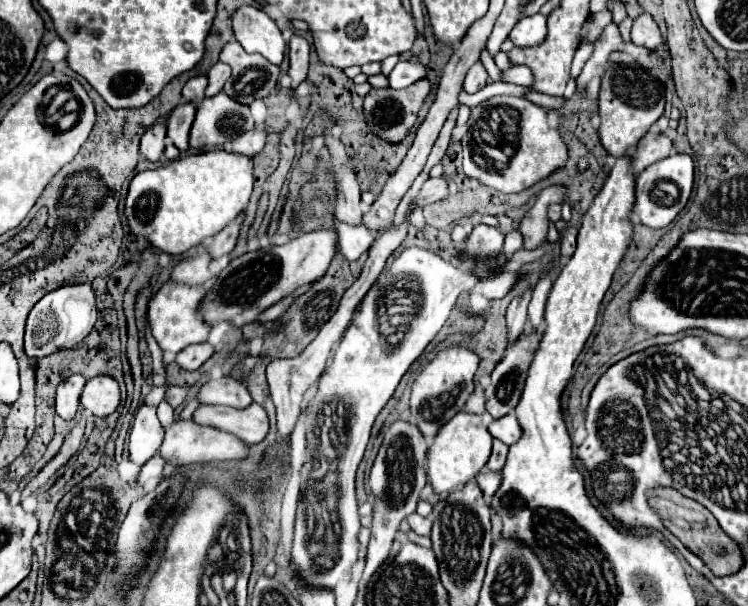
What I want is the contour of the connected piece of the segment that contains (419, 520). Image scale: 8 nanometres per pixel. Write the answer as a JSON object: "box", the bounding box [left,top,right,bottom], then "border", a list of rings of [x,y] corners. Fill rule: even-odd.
{"box":[408,513,432,535],"border":[[[412,513],[412,515],[408,517],[408,523],[410,523],[410,527],[412,527],[414,533],[418,533],[418,535],[430,535],[432,519],[426,519],[426,517],[420,517],[420,515]]]}

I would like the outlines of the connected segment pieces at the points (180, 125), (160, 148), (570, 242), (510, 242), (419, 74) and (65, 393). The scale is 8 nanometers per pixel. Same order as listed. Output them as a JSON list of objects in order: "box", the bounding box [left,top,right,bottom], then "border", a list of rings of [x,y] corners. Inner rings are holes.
[{"box":[168,103,196,151],"border":[[[180,103],[168,115],[168,137],[180,151],[188,149],[188,133],[190,133],[194,115],[196,115],[194,103]]]},{"box":[140,117,166,161],"border":[[[160,117],[152,127],[146,129],[140,141],[140,153],[148,161],[160,161],[164,155],[164,139],[166,139],[166,117]]]},{"box":[560,227,578,259],"border":[[[568,227],[562,235],[562,243],[560,243],[560,253],[562,259],[570,259],[574,249],[576,249],[576,235],[578,235],[578,227]]]},{"box":[504,231,522,253],"border":[[[510,231],[510,233],[506,235],[506,243],[504,243],[504,245],[506,245],[506,247],[504,247],[506,253],[518,251],[518,249],[522,247],[522,233],[520,233],[520,231]]]},{"box":[388,61,428,89],"border":[[[398,61],[396,67],[392,69],[388,81],[390,81],[392,89],[406,89],[412,83],[416,83],[418,79],[426,79],[426,77],[428,77],[426,67],[420,67],[412,61]]]},{"box":[56,375,86,419],"border":[[[72,375],[66,381],[62,381],[58,385],[58,393],[56,393],[56,413],[62,419],[72,419],[76,415],[78,403],[80,403],[80,393],[84,387],[86,379],[82,375]]]}]

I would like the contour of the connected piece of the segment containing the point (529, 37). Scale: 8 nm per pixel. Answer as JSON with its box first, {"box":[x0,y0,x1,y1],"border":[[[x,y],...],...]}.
{"box":[510,15,546,47],"border":[[[532,15],[524,17],[510,33],[510,41],[514,47],[536,47],[546,39],[546,17],[544,15]]]}

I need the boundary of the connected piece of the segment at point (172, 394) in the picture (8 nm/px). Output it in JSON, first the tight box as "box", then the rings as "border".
{"box":[166,387,186,407],"border":[[[170,387],[170,389],[166,391],[166,401],[168,401],[172,407],[182,405],[182,403],[186,401],[186,389],[182,389],[182,387]]]}

